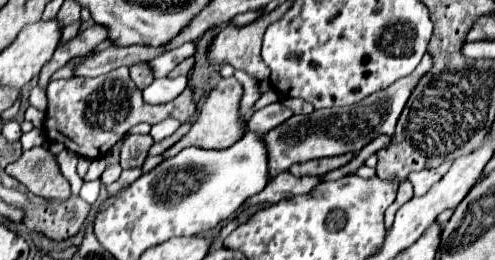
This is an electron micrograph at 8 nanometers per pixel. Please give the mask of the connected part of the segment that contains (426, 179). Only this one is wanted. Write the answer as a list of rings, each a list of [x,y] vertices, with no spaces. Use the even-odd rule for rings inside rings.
[[[443,162],[439,168],[433,168],[433,170],[421,170],[421,172],[411,172],[409,174],[409,182],[413,184],[415,188],[415,196],[423,196],[429,192],[429,188],[433,184],[437,184],[441,180],[441,176],[449,170],[451,162]]]

